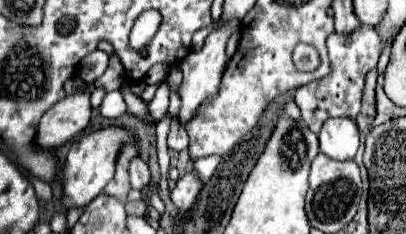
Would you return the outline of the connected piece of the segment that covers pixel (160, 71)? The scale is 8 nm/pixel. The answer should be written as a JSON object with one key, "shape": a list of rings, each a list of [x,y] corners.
{"shape":[[[158,63],[153,65],[149,72],[147,72],[147,76],[145,77],[147,84],[158,84],[162,82],[167,75],[168,66],[162,63]]]}

